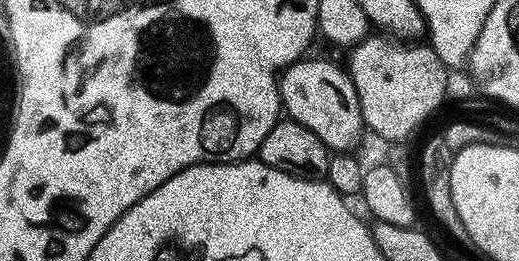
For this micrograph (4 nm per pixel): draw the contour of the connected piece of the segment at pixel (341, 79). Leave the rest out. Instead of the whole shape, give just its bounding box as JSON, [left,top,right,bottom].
[279,58,363,150]

